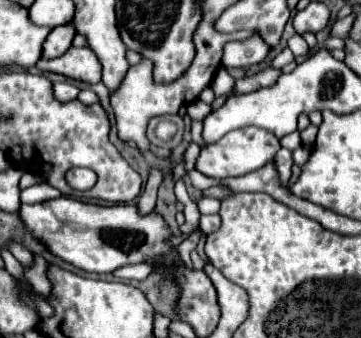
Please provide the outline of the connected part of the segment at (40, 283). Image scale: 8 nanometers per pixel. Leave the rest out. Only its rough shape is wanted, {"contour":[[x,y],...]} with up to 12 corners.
{"contour":[[34,255],[24,277],[34,289],[48,293],[44,257]]}

